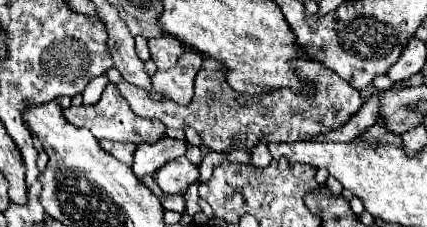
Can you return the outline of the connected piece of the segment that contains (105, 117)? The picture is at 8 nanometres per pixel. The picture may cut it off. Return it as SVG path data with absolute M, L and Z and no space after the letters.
M107 83L101 99L95 105L79 105L79 107L69 107L65 109L65 117L69 123L75 127L87 127L97 139L109 139L109 141L131 141L135 145L139 143L149 143L161 139L165 133L165 125L159 123L157 119L143 119L137 117L129 103L119 95L119 89L113 83Z

